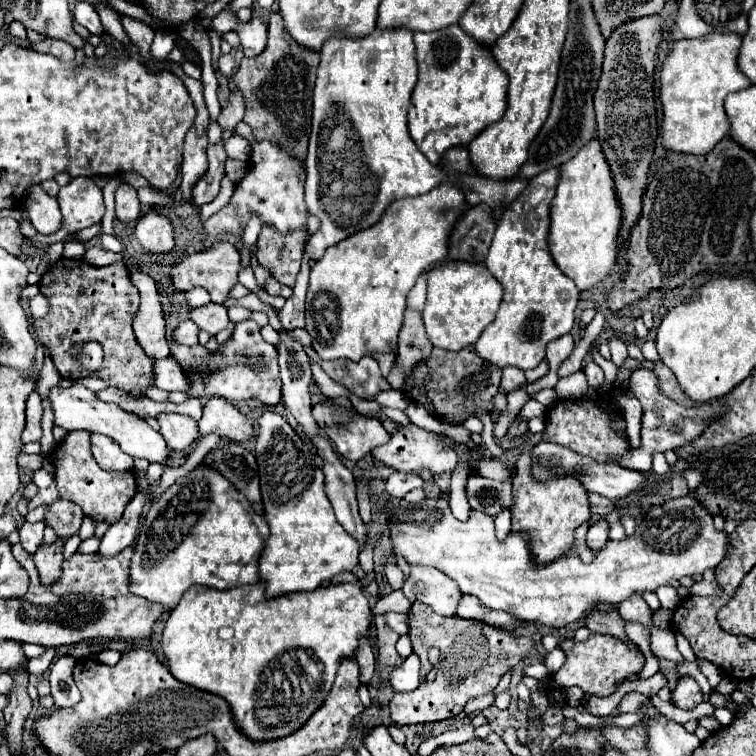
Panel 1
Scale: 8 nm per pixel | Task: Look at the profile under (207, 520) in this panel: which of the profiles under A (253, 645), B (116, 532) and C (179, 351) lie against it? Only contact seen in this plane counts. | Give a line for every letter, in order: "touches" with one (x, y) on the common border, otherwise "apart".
A: touches (214, 589)
B: touches (137, 529)
C: apart

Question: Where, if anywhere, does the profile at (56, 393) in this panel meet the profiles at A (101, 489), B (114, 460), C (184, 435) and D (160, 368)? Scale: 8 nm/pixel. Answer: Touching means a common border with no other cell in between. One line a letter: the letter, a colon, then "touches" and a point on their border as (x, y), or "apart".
A: touches (80, 429)
B: touches (116, 441)
C: touches (163, 438)
D: apart

